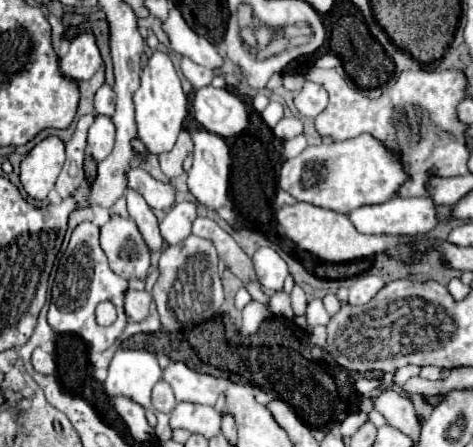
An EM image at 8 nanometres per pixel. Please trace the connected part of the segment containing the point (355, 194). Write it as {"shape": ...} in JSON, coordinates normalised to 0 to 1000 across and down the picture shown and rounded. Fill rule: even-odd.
{"shape":[[[759,302],[755,311],[738,315],[649,329],[636,347],[607,356],[590,391],[590,418],[611,427],[628,450],[738,481],[738,472],[751,472],[767,459],[822,450],[839,436],[839,423],[856,400],[860,391],[831,338],[814,333],[784,302]]]}

